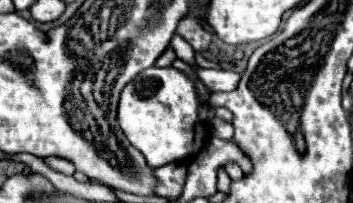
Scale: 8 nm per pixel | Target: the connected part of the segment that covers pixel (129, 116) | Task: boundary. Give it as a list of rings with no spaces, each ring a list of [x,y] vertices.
[[[149,67],[123,89],[117,117],[129,143],[157,169],[171,161],[187,161],[205,149],[209,143],[209,123],[199,119],[201,105],[197,83],[187,73],[175,67]]]

